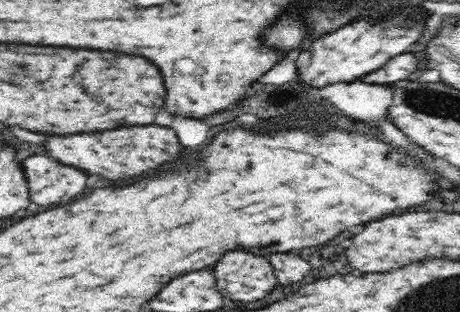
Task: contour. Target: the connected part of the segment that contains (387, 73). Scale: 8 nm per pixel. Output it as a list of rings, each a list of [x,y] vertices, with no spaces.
[[[401,53],[401,55],[395,55],[377,71],[363,75],[359,80],[381,85],[394,84],[396,81],[405,80],[408,75],[415,73],[415,71],[417,71],[417,57],[413,53]]]

